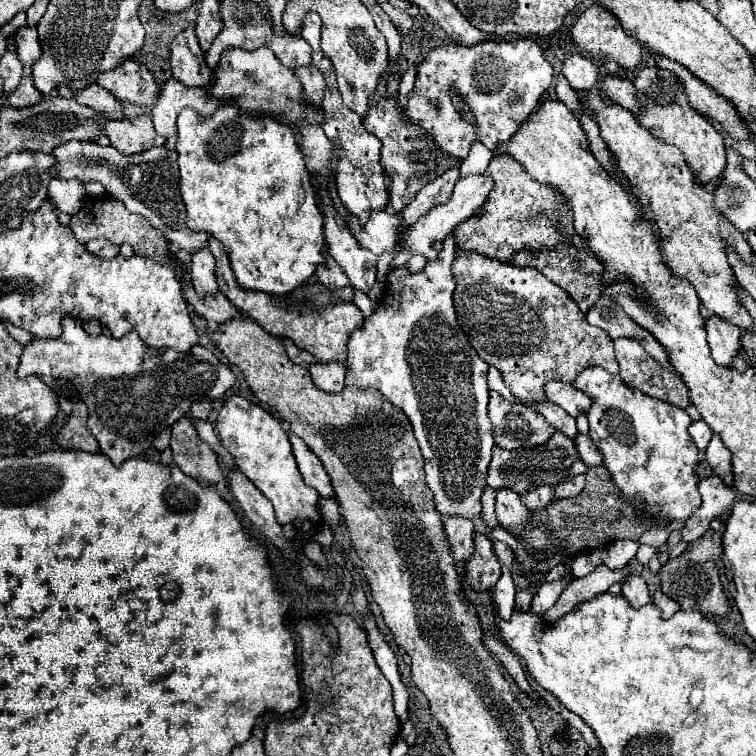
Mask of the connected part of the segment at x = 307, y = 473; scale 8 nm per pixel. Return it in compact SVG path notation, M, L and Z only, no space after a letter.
M292 432L288 434L288 438L290 438L290 444L292 444L294 456L296 456L298 470L300 470L300 474L304 476L306 484L310 484L312 488L316 488L320 496L334 496L330 478L328 478L328 474L324 472L322 462L318 460L318 456L306 446L306 442L302 442L302 438L294 436Z

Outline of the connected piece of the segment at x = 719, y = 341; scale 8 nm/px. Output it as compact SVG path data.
M712 316L706 320L706 332L708 332L708 344L712 350L712 358L720 366L732 368L732 360L740 354L742 330L730 324L728 320Z

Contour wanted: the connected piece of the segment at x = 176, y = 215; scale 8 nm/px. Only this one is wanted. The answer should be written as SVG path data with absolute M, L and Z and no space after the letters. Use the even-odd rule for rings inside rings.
M66 142L58 148L54 148L52 156L56 158L54 168L50 168L52 178L62 180L80 180L86 182L100 182L110 198L124 202L124 206L130 212L136 212L150 220L154 228L158 228L168 242L172 242L176 248L194 254L208 246L208 232L192 232L186 228L184 218L186 210L178 192L178 164L176 164L176 152L166 148L150 148L138 154L122 154L114 146L100 146L96 142Z

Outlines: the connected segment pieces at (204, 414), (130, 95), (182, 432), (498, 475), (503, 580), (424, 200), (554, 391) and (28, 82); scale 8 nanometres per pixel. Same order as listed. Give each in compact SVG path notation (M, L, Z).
M200 400L200 402L194 402L194 404L192 404L192 408L190 408L192 416L194 416L194 418L200 418L200 420L206 420L206 418L208 418L208 414L210 414L210 410L212 410L210 400Z
M128 60L112 68L110 72L102 72L98 76L98 84L112 92L120 100L128 100L132 104L142 104L152 108L158 96L158 86L146 66L136 60Z
M180 418L172 426L170 448L172 448L174 464L184 474L198 480L198 484L202 488L214 488L228 504L234 502L214 450L198 438L198 432L190 424L190 420Z
M554 432L554 436L546 444L542 444L538 448L532 448L532 450L514 450L514 452L510 452L510 450L502 450L502 448L494 446L492 462L490 462L490 468L488 468L486 482L494 490L496 488L514 488L514 492L524 494L524 492L532 490L538 484L556 486L566 476L566 470L576 460L580 460L578 450L576 450L572 438L568 438L562 432Z
M502 566L500 580L496 586L490 590L490 596L494 596L494 602L498 604L498 616L510 616L514 608L514 594L516 594L516 584L506 566Z
M458 168L446 170L442 176L438 176L438 180L434 180L432 184L426 184L426 188L422 188L418 192L414 202L410 202L402 210L402 216L410 218L410 220L418 220L418 216L422 216L422 212L428 212L432 206L438 206L438 204L444 204L446 200L450 200L450 192L458 178L460 178Z
M548 382L544 384L544 394L546 400L552 404L558 404L560 408L564 408L570 416L578 416L582 412L586 412L586 408L590 406L590 398L576 390L572 384L564 384L564 382Z
M26 70L16 92L10 94L10 100L8 104L14 106L14 108L26 108L26 106L34 106L34 104L40 104L44 100L44 96L34 88L34 80L30 76L30 72Z

